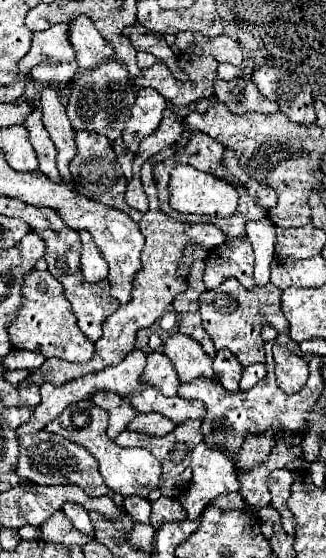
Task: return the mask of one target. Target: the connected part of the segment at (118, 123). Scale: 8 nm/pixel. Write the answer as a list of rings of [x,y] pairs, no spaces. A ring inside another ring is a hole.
[[[109,60],[97,68],[81,72],[73,80],[71,96],[67,102],[67,116],[75,130],[103,134],[111,142],[115,142],[123,134],[125,122],[131,116],[133,104],[135,104],[135,92],[133,92],[133,84],[127,76],[127,68],[117,60]]]

